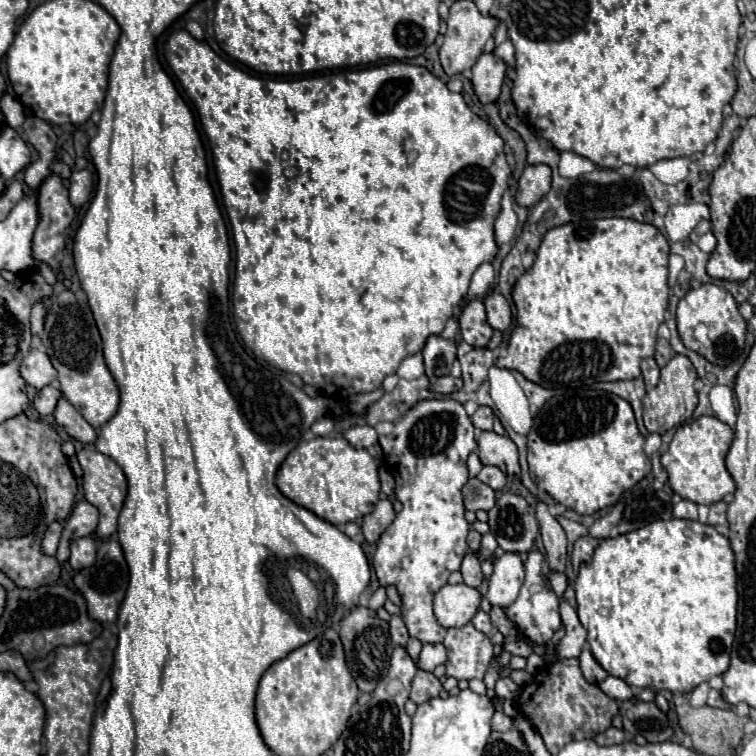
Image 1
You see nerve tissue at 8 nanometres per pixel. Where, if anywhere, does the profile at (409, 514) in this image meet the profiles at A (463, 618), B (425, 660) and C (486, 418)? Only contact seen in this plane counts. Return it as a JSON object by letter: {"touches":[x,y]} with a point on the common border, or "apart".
{"A":{"touches":[433,608]},"B":{"touches":[432,643]},"C":{"touches":[473,424]}}

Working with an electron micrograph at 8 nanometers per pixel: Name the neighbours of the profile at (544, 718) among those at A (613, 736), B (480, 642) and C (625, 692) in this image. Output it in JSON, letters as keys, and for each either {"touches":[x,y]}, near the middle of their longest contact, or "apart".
{"A":{"touches":[603,731]},"B":"apart","C":{"touches":[605,694]}}

